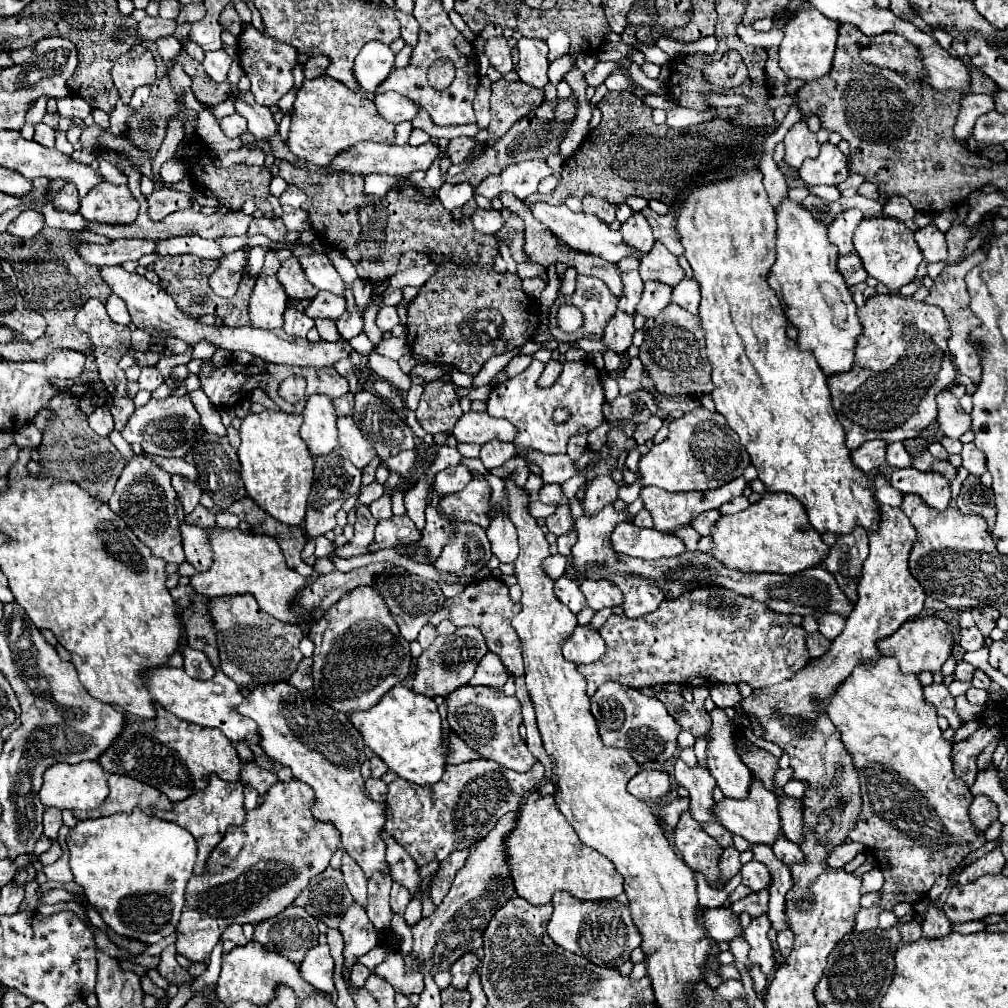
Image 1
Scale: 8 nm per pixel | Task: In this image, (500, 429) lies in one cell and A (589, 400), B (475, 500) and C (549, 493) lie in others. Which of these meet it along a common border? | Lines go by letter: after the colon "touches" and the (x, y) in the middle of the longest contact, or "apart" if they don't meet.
A: touches (507, 421)
B: apart
C: apart

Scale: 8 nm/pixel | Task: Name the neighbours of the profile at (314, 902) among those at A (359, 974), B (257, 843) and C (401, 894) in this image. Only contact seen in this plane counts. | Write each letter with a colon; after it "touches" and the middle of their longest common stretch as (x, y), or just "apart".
A: apart
B: touches (308, 883)
C: apart

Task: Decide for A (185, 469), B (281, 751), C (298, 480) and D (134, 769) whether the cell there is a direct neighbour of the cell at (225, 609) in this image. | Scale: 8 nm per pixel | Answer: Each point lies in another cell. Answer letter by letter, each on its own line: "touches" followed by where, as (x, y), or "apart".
A: apart
B: touches (267, 684)
C: apart
D: apart

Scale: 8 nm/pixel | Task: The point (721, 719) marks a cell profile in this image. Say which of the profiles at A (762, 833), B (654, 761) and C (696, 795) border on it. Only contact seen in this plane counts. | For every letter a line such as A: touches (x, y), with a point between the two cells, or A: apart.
A: touches (746, 795)
B: apart
C: touches (711, 775)

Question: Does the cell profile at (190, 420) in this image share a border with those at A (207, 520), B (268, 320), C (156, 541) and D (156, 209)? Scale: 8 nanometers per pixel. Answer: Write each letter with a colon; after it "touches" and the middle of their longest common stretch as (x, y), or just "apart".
A: apart
B: apart
C: touches (149, 455)
D: apart

